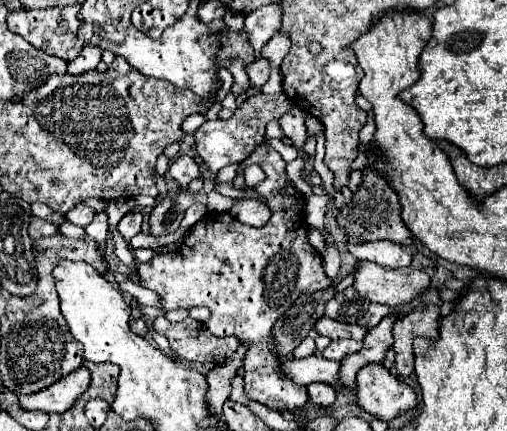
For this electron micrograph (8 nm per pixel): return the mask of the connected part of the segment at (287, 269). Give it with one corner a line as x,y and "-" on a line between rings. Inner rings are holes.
261,143
241,165
235,177
235,187
245,189
245,177
243,171
247,165
259,165
265,171
265,181
257,183
253,189
261,193
267,199
267,205
271,209
271,219
267,221
265,227
255,229
249,225
239,223
237,219
231,219
229,213
207,213
199,223
193,225
191,233
183,239
181,247
169,255
153,255
151,261
139,263
137,265
137,275
139,275
139,285
155,291
161,299
161,309
163,311
173,311
173,309
191,309
191,307
207,307
211,311
211,319
207,321
207,329
215,335
235,335
239,343
249,343
249,349
243,357
243,389
249,399
267,405
273,411
301,411
305,403
309,401
307,389
293,385
289,377
281,373
281,357
275,351
273,343
273,325
275,321
295,303
295,299
301,293
313,293
317,289
329,287
333,281
325,275
321,257
317,251
309,245
307,235
309,227
305,223
305,201
303,197
295,191
293,183
287,179
285,173
285,161
281,155
267,143

